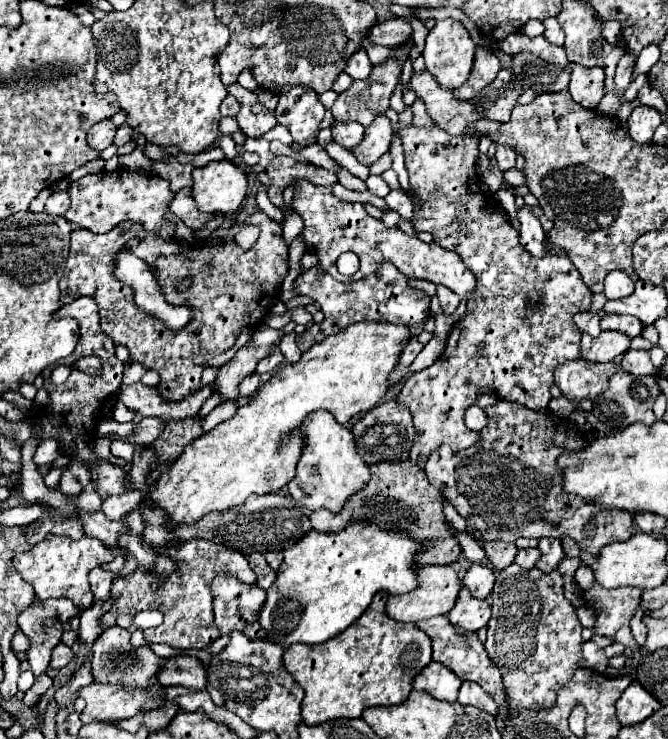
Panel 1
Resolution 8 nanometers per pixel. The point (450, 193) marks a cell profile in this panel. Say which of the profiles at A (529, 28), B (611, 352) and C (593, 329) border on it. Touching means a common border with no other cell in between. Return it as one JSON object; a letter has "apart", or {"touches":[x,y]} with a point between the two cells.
{"A":"apart","B":{"touches":[580,345]},"C":{"touches":[574,323]}}

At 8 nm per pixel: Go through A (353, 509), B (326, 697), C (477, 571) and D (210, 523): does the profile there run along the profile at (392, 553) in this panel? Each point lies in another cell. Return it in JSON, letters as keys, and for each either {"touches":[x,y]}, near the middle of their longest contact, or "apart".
{"A":{"touches":[381,529]},"B":{"touches":[345,628]},"C":"apart","D":{"touches":[298,541]}}

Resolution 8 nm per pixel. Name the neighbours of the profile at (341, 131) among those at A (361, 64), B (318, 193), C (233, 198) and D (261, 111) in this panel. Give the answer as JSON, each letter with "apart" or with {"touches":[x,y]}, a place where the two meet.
{"A":"apart","B":"apart","C":"apart","D":"apart"}

